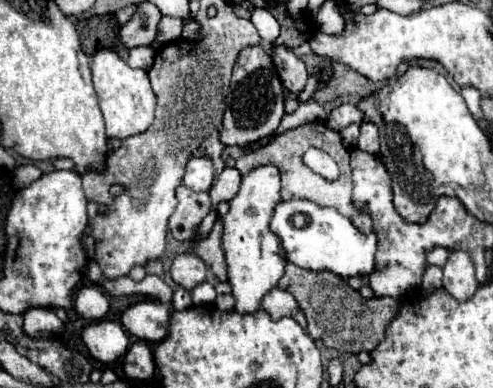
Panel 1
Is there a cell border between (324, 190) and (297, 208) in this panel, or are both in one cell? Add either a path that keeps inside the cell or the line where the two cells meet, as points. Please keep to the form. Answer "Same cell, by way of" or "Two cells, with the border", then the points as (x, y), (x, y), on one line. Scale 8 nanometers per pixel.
Two cells, with the border (283, 200), (305, 199), (313, 201), (322, 207), (335, 207), (342, 215), (348, 217), (360, 231), (364, 233), (373, 232)

